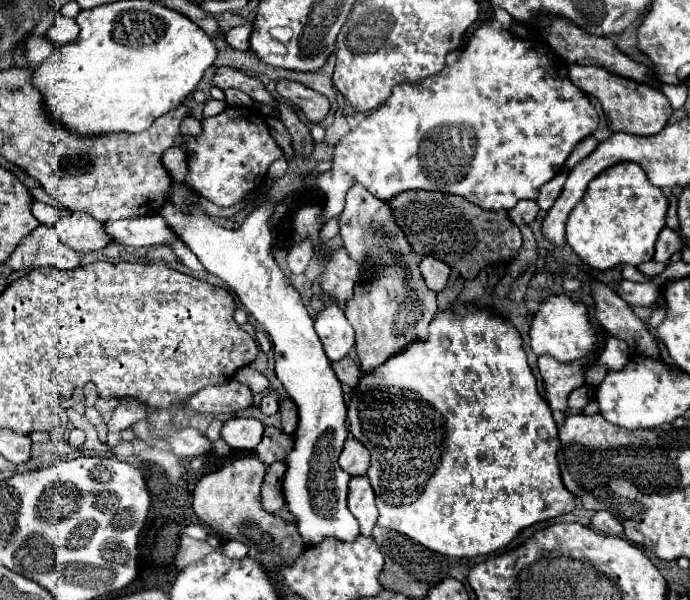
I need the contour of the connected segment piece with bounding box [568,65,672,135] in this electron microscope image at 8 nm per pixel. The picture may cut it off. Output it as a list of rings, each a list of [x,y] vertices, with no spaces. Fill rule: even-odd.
[[[570,65],[570,81],[576,83],[586,95],[596,97],[610,121],[610,129],[632,135],[656,135],[664,129],[672,115],[672,105],[660,89],[648,83],[636,83],[604,69],[602,65]]]

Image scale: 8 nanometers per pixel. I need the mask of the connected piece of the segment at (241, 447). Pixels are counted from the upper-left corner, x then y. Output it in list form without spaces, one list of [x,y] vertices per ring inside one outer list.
[[[234,417],[222,427],[222,439],[234,451],[254,451],[262,439],[262,433],[264,425],[258,419],[248,417]]]

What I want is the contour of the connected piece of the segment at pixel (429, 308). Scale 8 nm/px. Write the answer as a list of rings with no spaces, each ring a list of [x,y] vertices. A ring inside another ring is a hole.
[[[354,185],[346,195],[346,207],[344,207],[342,219],[340,219],[340,235],[342,235],[342,243],[348,249],[352,259],[376,261],[380,265],[380,271],[376,271],[374,281],[356,287],[352,301],[346,303],[346,311],[344,311],[348,323],[352,325],[352,329],[356,333],[358,367],[364,373],[372,373],[372,369],[376,369],[376,365],[382,365],[384,361],[388,361],[388,357],[396,355],[396,351],[400,353],[400,349],[404,349],[404,345],[410,345],[412,341],[428,339],[428,325],[430,325],[432,317],[436,315],[436,293],[428,291],[428,287],[424,285],[424,279],[418,271],[418,263],[422,257],[416,255],[412,251],[412,247],[408,245],[408,241],[404,239],[404,233],[398,229],[394,215],[388,209],[388,203],[372,197],[372,193],[368,193],[362,185]]]

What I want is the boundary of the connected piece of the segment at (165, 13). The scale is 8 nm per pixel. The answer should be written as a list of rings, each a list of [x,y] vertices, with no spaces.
[[[158,1],[106,3],[80,11],[76,23],[82,27],[80,35],[62,49],[54,49],[34,71],[34,85],[44,93],[50,113],[78,135],[146,131],[158,117],[176,109],[196,89],[204,71],[212,67],[218,55],[212,39],[194,21]]]

